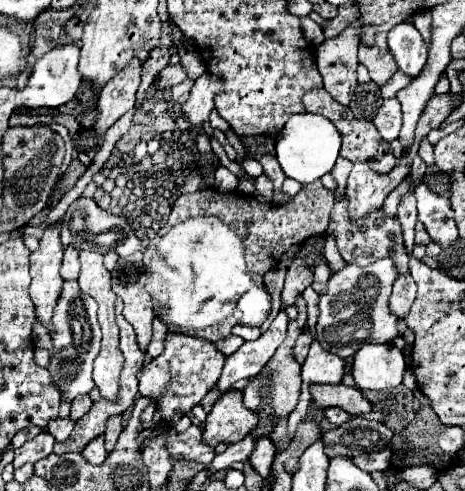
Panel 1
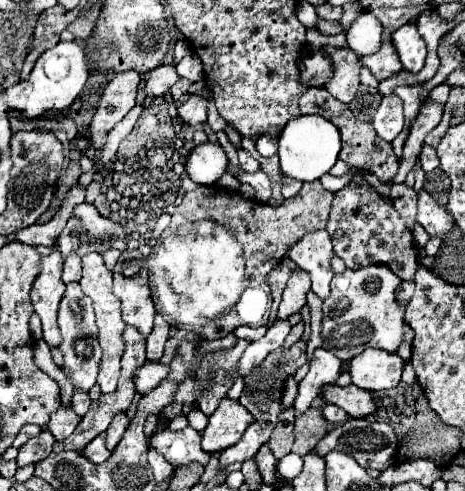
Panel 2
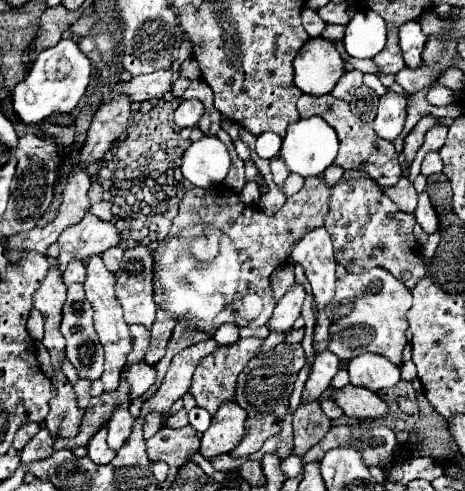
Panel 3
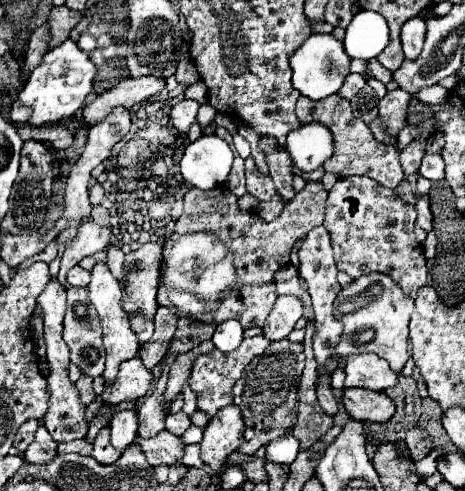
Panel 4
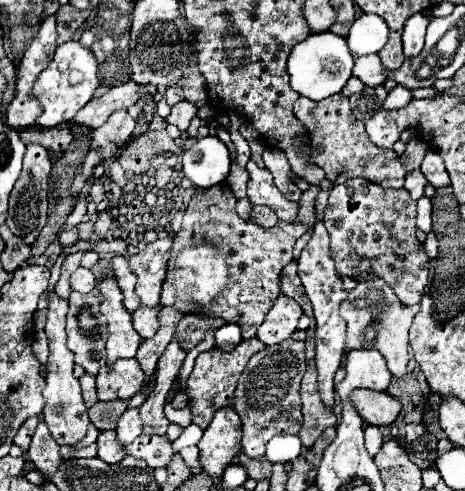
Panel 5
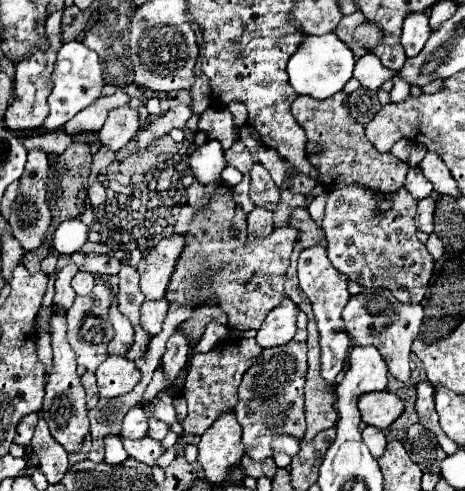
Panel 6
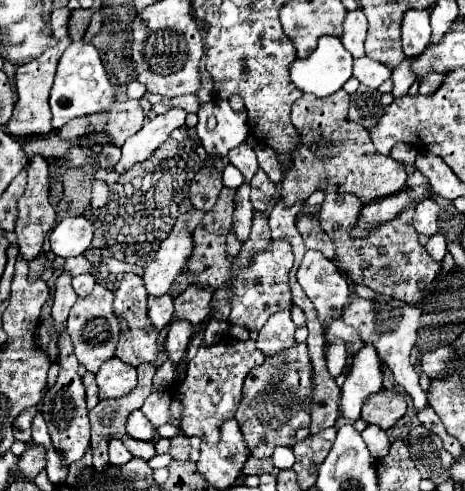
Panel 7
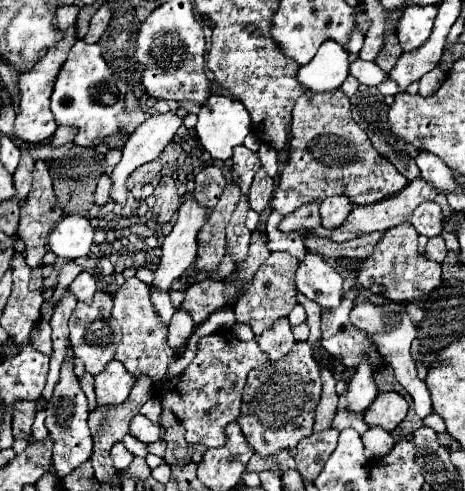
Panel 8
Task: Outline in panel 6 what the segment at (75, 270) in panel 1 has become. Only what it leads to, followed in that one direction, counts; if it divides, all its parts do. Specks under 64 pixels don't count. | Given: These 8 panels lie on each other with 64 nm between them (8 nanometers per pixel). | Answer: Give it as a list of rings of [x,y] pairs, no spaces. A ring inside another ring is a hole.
[[[76,272],[76,276],[72,278],[72,288],[74,288],[74,292],[78,294],[78,296],[86,296],[88,292],[92,292],[92,288],[94,288],[94,284],[96,284],[96,278],[94,278],[94,274],[90,274],[90,272]]]

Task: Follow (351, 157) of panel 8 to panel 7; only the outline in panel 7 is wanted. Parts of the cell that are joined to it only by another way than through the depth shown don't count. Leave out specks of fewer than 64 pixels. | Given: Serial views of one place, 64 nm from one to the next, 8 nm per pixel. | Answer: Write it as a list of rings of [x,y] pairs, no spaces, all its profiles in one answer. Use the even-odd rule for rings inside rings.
[[[344,90],[316,98],[312,94],[300,96],[292,104],[292,124],[302,136],[302,148],[292,160],[292,168],[284,180],[288,196],[306,200],[314,190],[324,192],[354,192],[364,202],[396,194],[404,188],[406,170],[404,164],[376,152],[368,130],[348,120],[348,94]]]

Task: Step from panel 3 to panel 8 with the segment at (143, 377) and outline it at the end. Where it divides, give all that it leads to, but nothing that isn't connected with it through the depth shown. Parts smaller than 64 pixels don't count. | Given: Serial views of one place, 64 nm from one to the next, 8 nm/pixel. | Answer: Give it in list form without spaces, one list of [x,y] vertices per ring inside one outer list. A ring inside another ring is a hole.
[[[118,360],[108,362],[104,372],[100,372],[94,382],[98,406],[106,406],[106,404],[112,406],[112,404],[124,402],[130,390],[134,388],[134,384],[136,384],[136,378],[128,374],[128,370]]]

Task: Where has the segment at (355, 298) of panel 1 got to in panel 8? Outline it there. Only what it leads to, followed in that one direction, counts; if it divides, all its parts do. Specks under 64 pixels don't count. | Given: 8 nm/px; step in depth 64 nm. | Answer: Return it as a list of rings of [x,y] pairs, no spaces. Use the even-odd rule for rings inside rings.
[[[358,302],[352,312],[350,312],[350,322],[362,330],[366,336],[370,336],[370,340],[376,344],[378,352],[382,354],[384,362],[388,366],[394,368],[394,376],[396,380],[406,388],[406,392],[412,396],[414,400],[414,410],[420,418],[432,414],[432,402],[430,402],[430,392],[426,388],[426,384],[418,378],[416,374],[416,364],[410,356],[410,344],[416,338],[416,326],[410,320],[408,312],[404,310],[404,304],[400,302],[386,302],[386,304],[372,304],[372,302]]]

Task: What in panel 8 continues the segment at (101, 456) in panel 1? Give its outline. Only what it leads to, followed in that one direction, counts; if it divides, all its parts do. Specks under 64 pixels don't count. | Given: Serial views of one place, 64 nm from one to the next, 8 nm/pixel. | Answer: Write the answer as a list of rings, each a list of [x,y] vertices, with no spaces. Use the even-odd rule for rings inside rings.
[[[118,442],[116,446],[112,446],[112,462],[114,462],[116,470],[124,470],[124,468],[128,468],[130,462],[132,462],[132,458],[134,458],[134,456],[124,448],[122,442]]]

